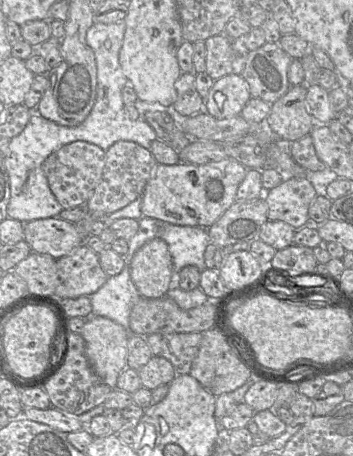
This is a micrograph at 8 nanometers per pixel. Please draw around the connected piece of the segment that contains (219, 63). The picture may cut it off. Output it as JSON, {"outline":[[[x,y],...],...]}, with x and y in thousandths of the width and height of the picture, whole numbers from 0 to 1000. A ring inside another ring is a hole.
{"outline":[[[637,77],[601,79],[581,88],[584,160],[615,175],[660,160],[657,136],[666,125],[654,88]]]}

